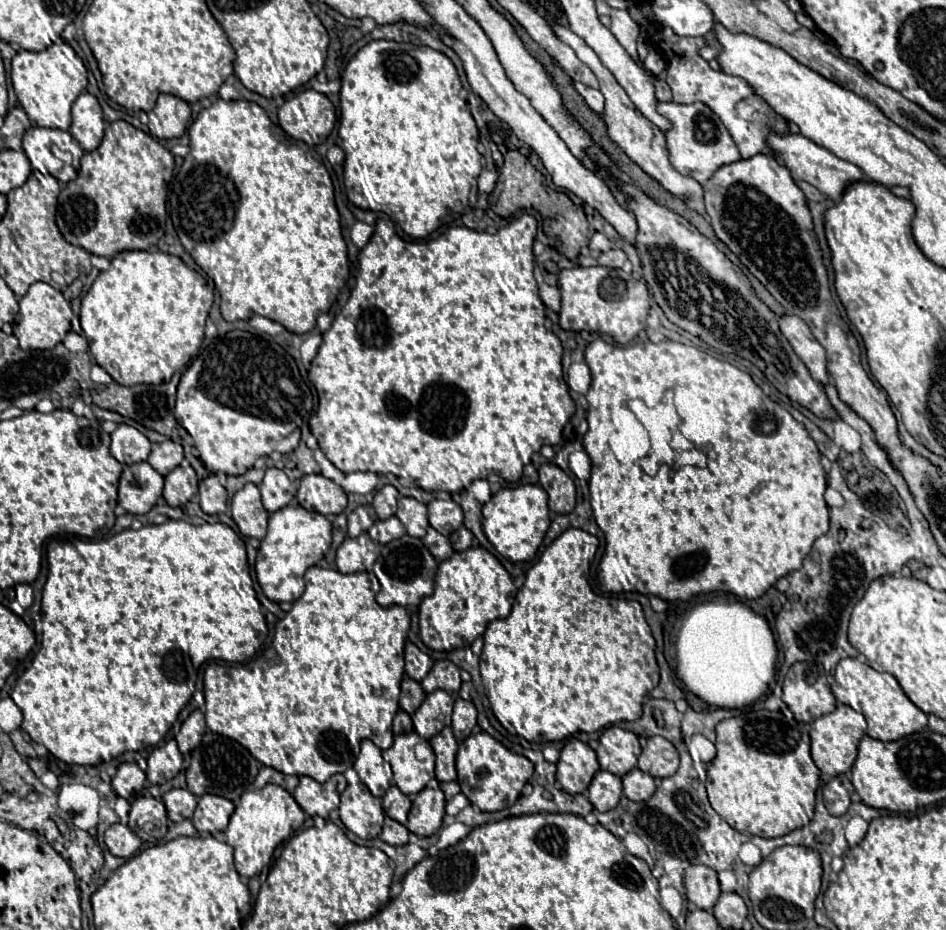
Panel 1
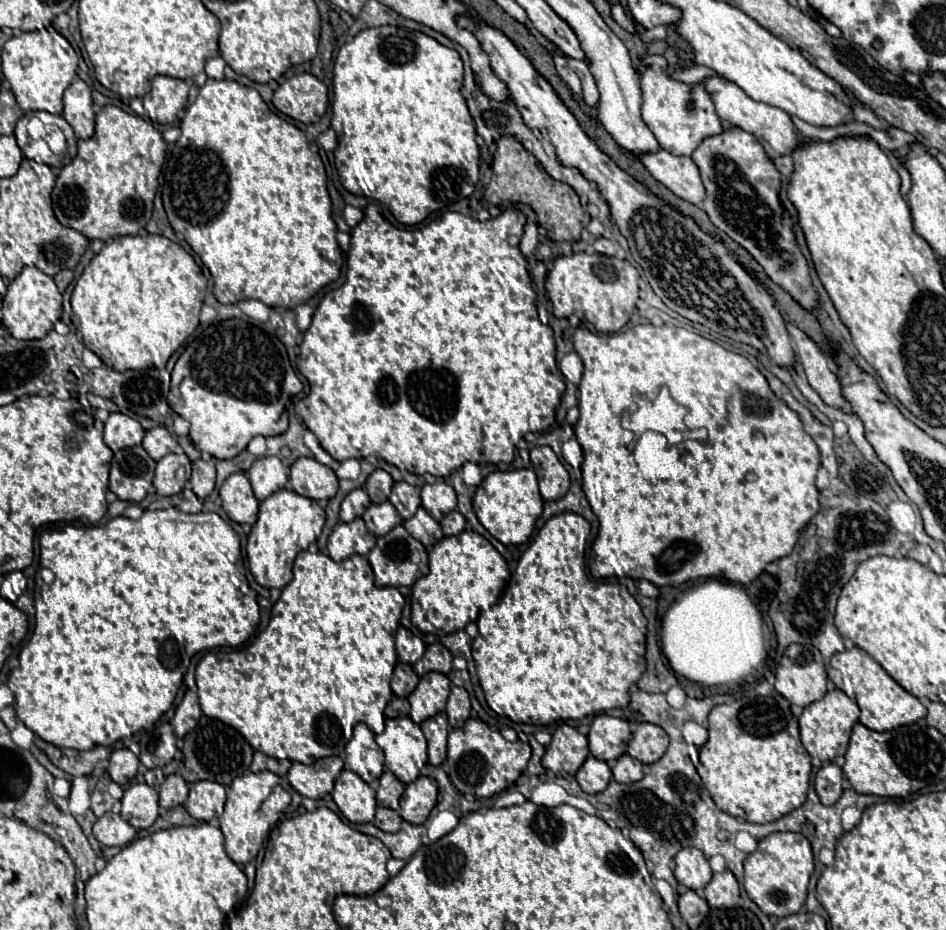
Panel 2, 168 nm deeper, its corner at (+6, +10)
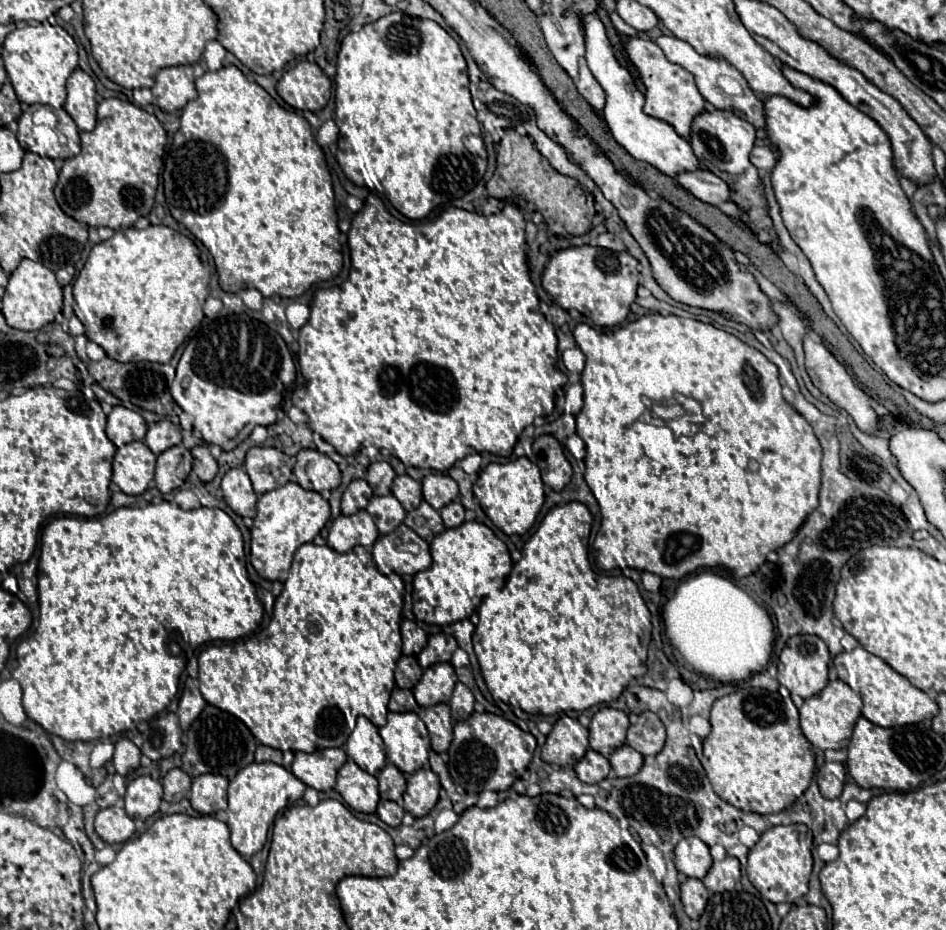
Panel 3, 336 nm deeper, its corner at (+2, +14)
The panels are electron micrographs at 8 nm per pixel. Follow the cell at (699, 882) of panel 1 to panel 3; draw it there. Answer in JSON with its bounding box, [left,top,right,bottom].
[675,837,711,879]

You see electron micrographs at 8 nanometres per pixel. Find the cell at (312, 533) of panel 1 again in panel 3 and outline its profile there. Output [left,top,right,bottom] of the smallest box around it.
[251,483,329,581]

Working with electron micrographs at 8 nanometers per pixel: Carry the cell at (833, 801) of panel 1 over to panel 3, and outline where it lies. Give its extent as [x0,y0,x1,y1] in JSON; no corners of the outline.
[817,763,845,799]

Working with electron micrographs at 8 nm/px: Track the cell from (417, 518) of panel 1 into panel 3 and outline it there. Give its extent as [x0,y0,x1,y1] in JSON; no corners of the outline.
[393,475,423,511]

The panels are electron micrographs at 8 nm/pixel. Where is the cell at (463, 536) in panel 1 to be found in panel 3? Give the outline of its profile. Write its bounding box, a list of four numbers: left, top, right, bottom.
[441,501,465,529]

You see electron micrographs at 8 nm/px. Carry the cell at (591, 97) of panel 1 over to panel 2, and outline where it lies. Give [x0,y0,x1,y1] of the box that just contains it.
[553,55,583,95]

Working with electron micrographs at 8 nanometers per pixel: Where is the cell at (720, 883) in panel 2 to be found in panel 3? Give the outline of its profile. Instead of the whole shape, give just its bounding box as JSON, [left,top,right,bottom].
[703,857,739,893]

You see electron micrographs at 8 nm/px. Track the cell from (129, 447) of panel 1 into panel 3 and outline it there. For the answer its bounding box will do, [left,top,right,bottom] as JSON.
[107,405,147,445]

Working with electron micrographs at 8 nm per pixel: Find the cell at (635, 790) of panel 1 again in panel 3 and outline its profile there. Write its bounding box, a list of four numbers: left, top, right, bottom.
[609,745,643,777]

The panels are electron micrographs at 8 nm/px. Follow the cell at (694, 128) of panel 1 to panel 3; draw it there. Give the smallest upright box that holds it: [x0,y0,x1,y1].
[625,37,707,139]

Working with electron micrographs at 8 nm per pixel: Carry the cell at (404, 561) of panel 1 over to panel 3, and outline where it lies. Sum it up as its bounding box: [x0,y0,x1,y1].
[371,525,431,575]

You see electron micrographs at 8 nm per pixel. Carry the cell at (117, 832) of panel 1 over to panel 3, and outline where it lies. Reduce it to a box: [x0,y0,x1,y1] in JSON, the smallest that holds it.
[95,807,135,845]

